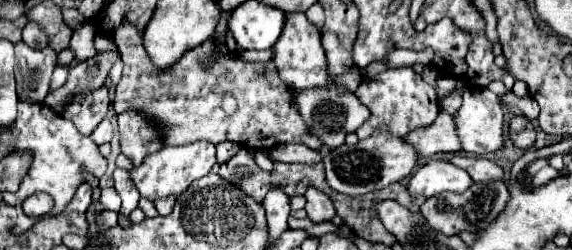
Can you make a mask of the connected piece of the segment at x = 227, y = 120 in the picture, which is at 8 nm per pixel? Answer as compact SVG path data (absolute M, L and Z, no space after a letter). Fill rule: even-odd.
M124 22L118 26L118 30L114 30L114 42L124 60L122 78L116 86L116 92L124 96L116 96L114 110L120 114L126 108L134 108L144 116L154 118L164 128L166 146L190 144L198 140L212 144L230 140L246 144L246 148L250 150L262 152L288 142L306 144L314 150L322 148L322 142L314 134L310 134L306 122L298 112L298 106L294 104L296 92L292 88L286 88L282 80L278 80L278 70L274 68L272 60L250 64L236 56L222 56L212 68L206 68L204 60L214 52L214 42L206 40L198 48L192 48L192 52L186 52L186 56L182 56L182 60L174 64L174 68L168 68L166 72L152 70L148 74L146 60L150 58L144 50L142 36L144 32L130 22ZM224 94L232 94L236 98L238 108L234 114L226 114L222 110Z

